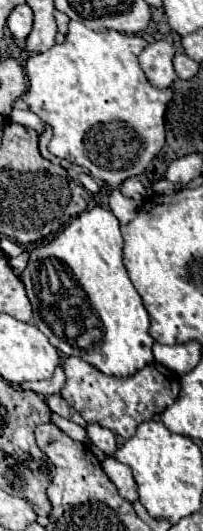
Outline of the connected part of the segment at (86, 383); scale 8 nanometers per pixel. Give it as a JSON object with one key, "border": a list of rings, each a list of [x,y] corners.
{"border":[[[75,356],[63,360],[63,370],[67,382],[61,390],[61,396],[87,422],[97,422],[123,438],[131,438],[141,422],[151,420],[153,414],[161,414],[167,406],[175,402],[175,396],[179,396],[179,376],[157,362],[145,366],[143,370],[139,370],[129,378],[105,376],[103,372],[99,372],[97,368]]]}

